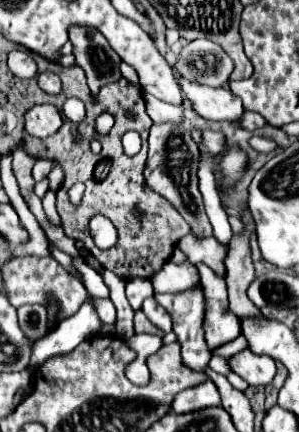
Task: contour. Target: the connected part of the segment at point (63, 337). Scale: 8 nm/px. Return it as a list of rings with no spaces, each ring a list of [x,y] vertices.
[[[83,303],[75,315],[63,319],[45,339],[35,343],[29,369],[41,367],[49,357],[71,353],[77,345],[91,339],[99,327],[101,321],[97,313],[89,303]]]

